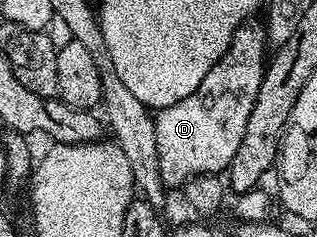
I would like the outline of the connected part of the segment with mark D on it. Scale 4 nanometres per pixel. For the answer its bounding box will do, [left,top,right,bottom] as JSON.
[154,24,267,187]

